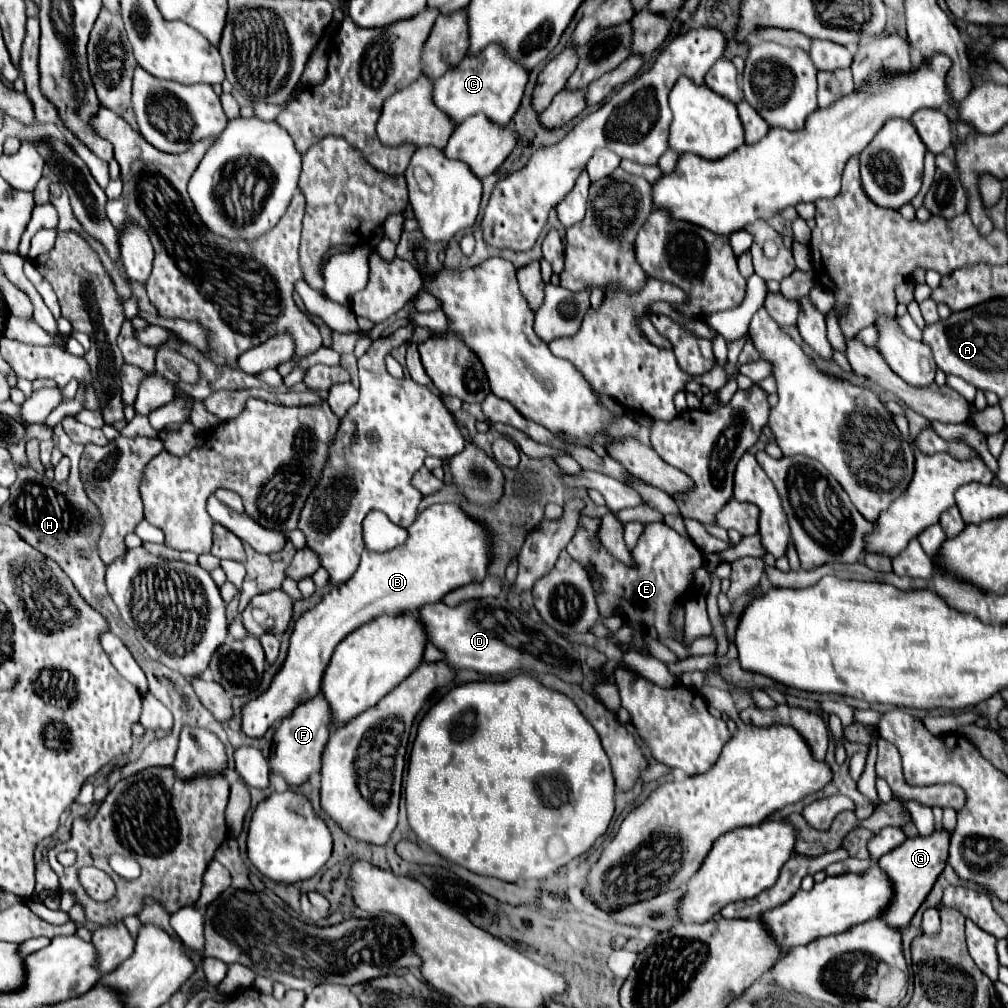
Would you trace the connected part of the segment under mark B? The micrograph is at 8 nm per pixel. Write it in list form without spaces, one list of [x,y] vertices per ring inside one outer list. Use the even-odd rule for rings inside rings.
[[[433,504],[427,510],[423,510],[417,516],[417,520],[409,526],[407,544],[403,544],[401,548],[395,548],[393,552],[385,552],[385,554],[375,554],[375,552],[365,550],[355,574],[347,582],[333,586],[329,590],[329,594],[325,594],[317,606],[313,606],[311,610],[307,610],[299,616],[293,632],[291,632],[287,658],[285,658],[283,666],[279,668],[279,672],[273,676],[271,686],[261,696],[257,696],[255,700],[249,700],[241,706],[241,730],[249,738],[261,738],[275,722],[291,716],[293,708],[315,698],[319,694],[321,678],[323,678],[323,672],[329,664],[329,658],[331,658],[335,646],[347,634],[357,630],[359,626],[367,624],[383,614],[399,616],[407,610],[419,608],[421,604],[437,602],[453,588],[483,580],[487,574],[487,564],[489,564],[489,548],[487,546],[489,546],[489,542],[487,542],[487,534],[483,532],[483,528],[479,528],[477,522],[473,522],[469,516],[465,516],[457,504]]]

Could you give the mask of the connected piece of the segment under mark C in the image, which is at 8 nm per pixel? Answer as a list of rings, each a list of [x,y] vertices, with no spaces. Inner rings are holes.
[[[491,44],[473,58],[465,58],[451,72],[443,74],[433,82],[433,102],[441,108],[453,124],[463,122],[467,116],[483,112],[489,120],[495,120],[499,126],[507,126],[511,116],[517,112],[523,90],[527,84],[527,70],[507,58],[501,46]]]

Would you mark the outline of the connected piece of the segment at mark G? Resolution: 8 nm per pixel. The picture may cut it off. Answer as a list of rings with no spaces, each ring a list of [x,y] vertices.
[[[945,830],[935,832],[927,838],[925,836],[909,838],[899,848],[893,848],[891,852],[883,854],[877,862],[877,866],[883,868],[883,872],[887,872],[887,878],[891,880],[891,884],[895,888],[895,896],[891,896],[891,904],[887,904],[887,912],[883,912],[883,916],[879,916],[879,918],[887,920],[887,924],[891,924],[891,928],[909,926],[909,920],[913,918],[913,914],[917,912],[917,908],[921,906],[921,902],[933,888],[933,882],[945,868],[947,856],[949,856],[949,834]]]

